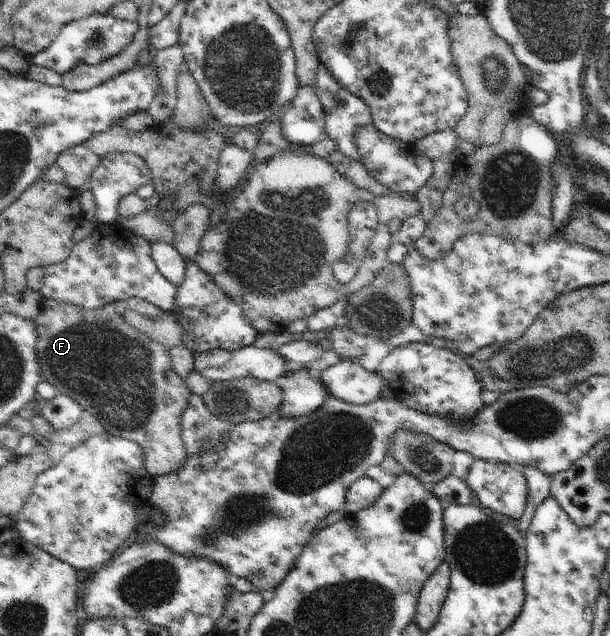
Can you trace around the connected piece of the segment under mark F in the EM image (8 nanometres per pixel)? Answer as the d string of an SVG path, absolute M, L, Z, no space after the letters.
M133 297L113 302L103 308L89 310L80 306L60 303L53 299L42 301L41 312L35 318L37 324L37 360L41 364L43 380L51 382L57 392L76 400L85 411L89 411L105 427L107 433L131 442L136 442L145 452L145 470L152 477L174 474L183 468L187 452L183 446L181 418L189 406L192 392L186 380L175 372L169 349L151 340L143 331L125 321L125 312L133 310L149 315L151 320L163 316L162 309Z

